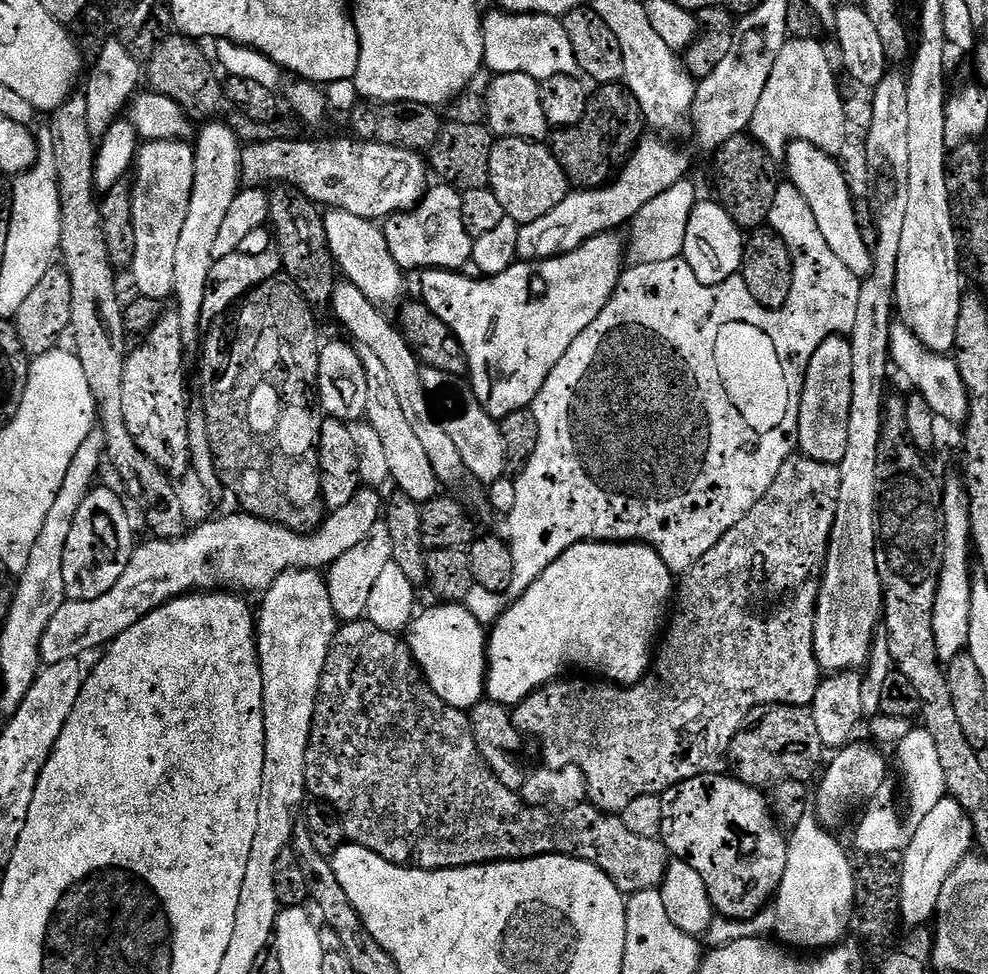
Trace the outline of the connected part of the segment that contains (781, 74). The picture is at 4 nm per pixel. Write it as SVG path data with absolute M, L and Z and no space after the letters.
M789 39L782 46L782 54L778 54L778 62L774 62L774 70L770 70L770 82L766 82L766 90L762 90L762 99L758 102L758 110L754 110L750 134L773 158L783 157L794 140L810 142L818 146L818 150L829 154L840 154L846 146L845 97L840 94L840 88L836 85L832 60L822 45L820 40Z

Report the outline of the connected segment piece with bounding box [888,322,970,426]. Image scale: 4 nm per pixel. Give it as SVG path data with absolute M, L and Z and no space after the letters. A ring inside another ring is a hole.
M903 322L893 323L888 350L891 363L904 371L905 378L916 387L913 389L930 402L930 410L934 410L941 421L949 420L957 426L967 421L970 397L966 382L962 382L962 374L958 374L958 366L951 355L932 352Z

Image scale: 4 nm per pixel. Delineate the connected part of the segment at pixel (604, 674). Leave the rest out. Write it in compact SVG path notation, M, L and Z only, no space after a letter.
M585 542L570 546L570 550L556 559L521 596L515 597L499 620L491 625L487 699L505 706L521 704L543 684L561 679L567 668L581 668L584 671L581 673L595 674L617 686L638 683L653 667L654 649L658 637L665 631L673 600L674 574L648 545L639 542Z

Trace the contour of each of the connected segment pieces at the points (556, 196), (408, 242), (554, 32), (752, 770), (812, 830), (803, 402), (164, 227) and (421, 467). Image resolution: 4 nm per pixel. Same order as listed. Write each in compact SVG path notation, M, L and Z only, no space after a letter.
M509 136L499 137L493 143L488 180L490 189L502 205L505 217L519 225L528 225L550 214L570 191L570 181L564 167L545 143Z
M437 183L425 191L416 207L408 212L395 212L383 221L382 229L386 245L390 248L394 262L403 270L460 270L472 259L473 237L462 226L462 202L457 189Z
M495 10L483 17L484 68L492 74L530 74L535 80L555 76L574 76L580 72L570 34L566 34L563 19L533 12Z
M764 704L752 711L744 727L732 739L726 760L732 763L730 772L735 779L752 788L768 790L787 780L811 781L811 776L815 777L825 763L826 749L818 735L811 707Z
M806 815L798 824L791 829L790 835L787 837L788 842L788 861L786 862L786 874L782 874L782 882L780 883L780 889L776 891L774 897L774 909L776 912L776 928L774 936L781 945L787 946L792 950L804 950L800 948L816 948L812 950L828 950L833 946L841 943L845 939L844 936L848 932L848 927L853 927L854 924L854 909L856 906L856 874L854 871L854 863L848 857L848 852L835 840L833 833L829 829L825 828L820 823L819 819L815 815Z
M843 335L831 336L811 356L799 406L799 451L814 461L839 465L846 454L850 403L853 398L853 348Z
M149 140L141 143L136 150L134 159L134 176L136 172L136 181L131 181L130 191L132 194L132 229L134 230L134 250L132 251L132 263L130 265L130 273L132 272L132 280L136 283L136 292L146 298L156 299L164 302L173 295L172 287L174 286L174 254L178 250L178 237L182 234L182 222L186 222L186 210L190 206L190 194L194 190L194 166L196 165L196 153L193 145L180 140Z
M359 346L360 361L364 363L366 370L366 410L364 416L367 423L378 430L382 437L382 442L386 445L386 459L390 466L390 480L397 489L405 492L411 500L417 502L427 502L435 500L441 491L442 485L438 477L434 474L434 466L426 454L422 441L418 439L418 434L410 427L410 421L406 419L406 413L402 410L402 405L398 403L398 397L394 391L394 385L390 382L390 377L386 375L386 369L382 362L376 357L367 346Z

